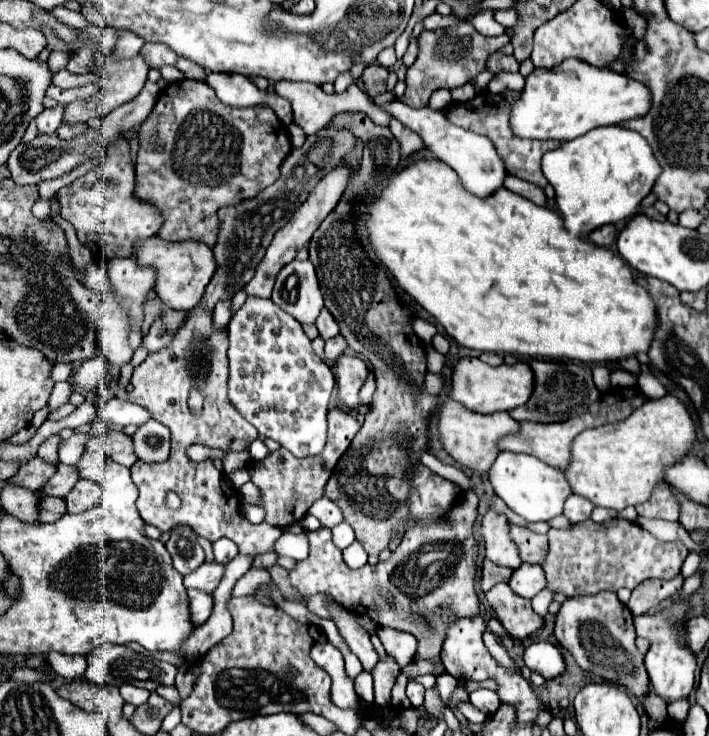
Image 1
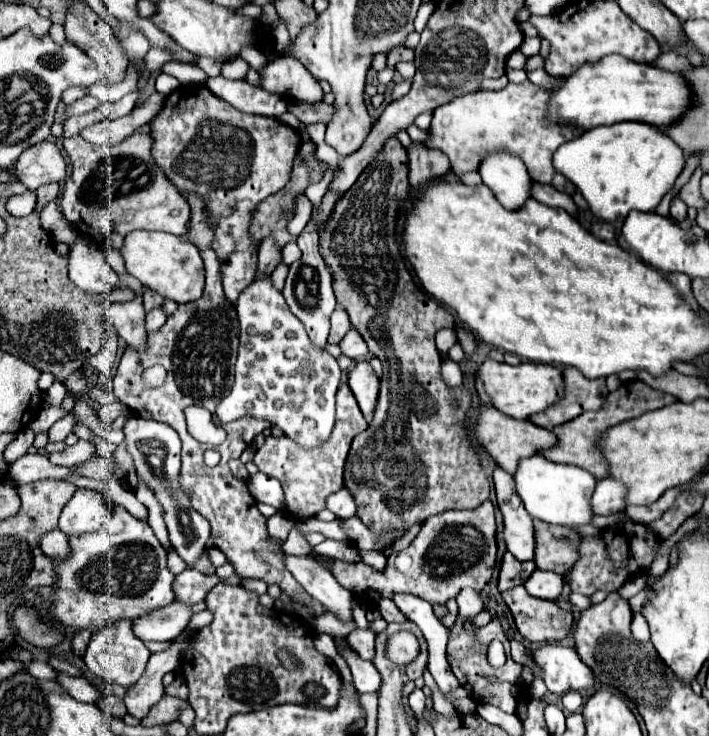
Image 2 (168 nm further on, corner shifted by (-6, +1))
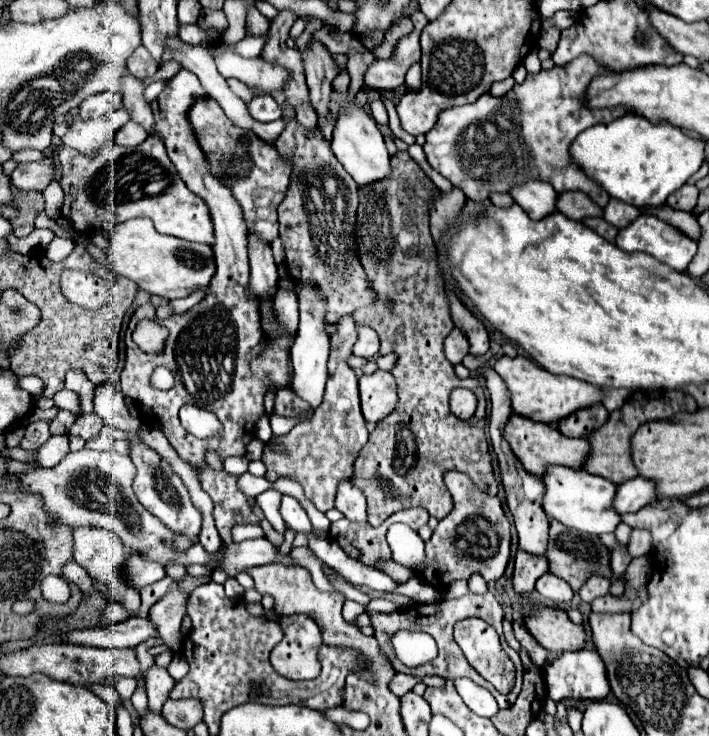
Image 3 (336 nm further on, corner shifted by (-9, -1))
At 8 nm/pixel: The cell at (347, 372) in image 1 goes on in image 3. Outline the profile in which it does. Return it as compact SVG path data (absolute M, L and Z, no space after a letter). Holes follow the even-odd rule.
M378 370L376 374L360 378L360 400L364 420L378 424L396 408L396 382L390 372Z

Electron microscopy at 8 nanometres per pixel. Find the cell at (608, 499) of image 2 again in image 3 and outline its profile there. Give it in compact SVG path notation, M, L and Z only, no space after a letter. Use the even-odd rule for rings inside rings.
M636 476L636 478L618 486L618 492L614 498L614 508L620 514L636 512L656 498L658 498L656 496L656 482L648 480L644 476Z

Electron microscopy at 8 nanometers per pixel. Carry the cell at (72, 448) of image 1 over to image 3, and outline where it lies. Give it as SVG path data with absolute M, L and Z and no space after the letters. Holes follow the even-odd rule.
M50 436L38 450L34 462L44 468L56 466L68 454L68 436Z

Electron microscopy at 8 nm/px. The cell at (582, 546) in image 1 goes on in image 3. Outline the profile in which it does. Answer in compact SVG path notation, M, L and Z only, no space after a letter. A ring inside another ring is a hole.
M590 576L590 580L580 588L578 594L580 594L580 598L584 602L590 604L594 598L606 596L608 590L610 590L610 580L608 578L604 578L604 576Z

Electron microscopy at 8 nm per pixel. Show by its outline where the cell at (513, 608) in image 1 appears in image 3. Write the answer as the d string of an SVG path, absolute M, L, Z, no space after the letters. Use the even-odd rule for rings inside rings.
M534 604L540 608L538 614L524 620L530 634L552 652L574 652L582 650L586 644L586 630L574 624L568 614L560 608L548 608L542 604Z

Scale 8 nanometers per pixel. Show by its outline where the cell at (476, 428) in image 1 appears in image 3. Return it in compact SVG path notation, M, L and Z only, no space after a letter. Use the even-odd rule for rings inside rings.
M514 414L506 424L506 440L510 442L516 458L524 464L524 468L530 474L536 474L540 478L544 476L544 468L556 466L556 464L568 466L568 468L582 468L590 452L588 438L568 438L554 424L540 424L518 414Z

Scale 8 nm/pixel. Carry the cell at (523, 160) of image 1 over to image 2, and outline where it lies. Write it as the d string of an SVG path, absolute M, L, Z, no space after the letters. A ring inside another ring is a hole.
M525 80L523 84L507 84L499 92L479 90L473 94L465 94L461 98L455 98L453 102L439 106L433 112L433 122L429 128L431 140L427 140L425 144L443 150L455 174L467 172L469 166L475 166L487 152L505 146L509 152L525 160L533 182L549 184L565 194L573 194L575 186L569 180L561 178L561 174L551 166L551 156L561 144L577 138L581 130L577 130L575 126L559 126L547 122L547 100L547 90L531 84L529 80Z

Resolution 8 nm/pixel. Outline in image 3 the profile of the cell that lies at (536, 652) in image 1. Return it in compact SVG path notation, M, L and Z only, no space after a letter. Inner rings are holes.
M578 650L564 652L554 662L544 664L544 678L548 686L548 698L554 702L572 698L572 700L604 700L610 694L608 676L604 672L604 662L596 650Z

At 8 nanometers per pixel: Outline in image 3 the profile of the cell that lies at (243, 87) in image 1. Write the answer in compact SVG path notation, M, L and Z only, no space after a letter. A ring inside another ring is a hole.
M272 96L252 98L252 102L248 104L248 110L250 110L250 116L260 120L260 122L272 122L272 120L278 120L282 116L282 110Z

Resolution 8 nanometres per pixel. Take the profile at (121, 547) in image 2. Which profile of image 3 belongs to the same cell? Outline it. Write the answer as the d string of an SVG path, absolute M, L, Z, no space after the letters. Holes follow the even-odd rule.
M128 554L128 568L126 568L126 576L130 580L130 584L138 590L142 590L148 584L154 584L158 580L162 580L166 576L164 566L154 564L154 562L146 562L142 560L138 554Z

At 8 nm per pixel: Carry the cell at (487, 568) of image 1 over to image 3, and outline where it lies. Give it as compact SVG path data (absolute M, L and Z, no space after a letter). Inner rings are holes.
M520 550L516 554L516 566L514 566L514 590L518 594L532 592L536 580L544 576L546 572L548 572L546 556L536 556L536 554Z

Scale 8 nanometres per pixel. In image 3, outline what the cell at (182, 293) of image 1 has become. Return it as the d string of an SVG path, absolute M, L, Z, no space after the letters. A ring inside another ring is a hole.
M148 218L126 220L112 230L110 244L106 250L106 262L114 274L130 278L132 282L138 284L138 288L162 296L166 300L184 298L208 286L212 276L216 274L212 246L158 234L152 220Z

